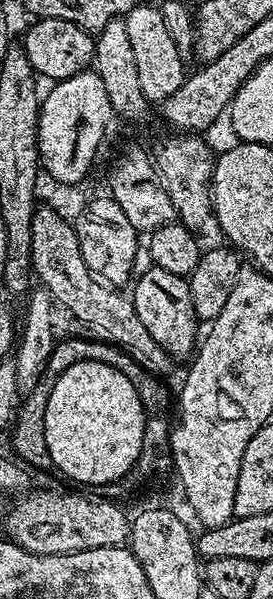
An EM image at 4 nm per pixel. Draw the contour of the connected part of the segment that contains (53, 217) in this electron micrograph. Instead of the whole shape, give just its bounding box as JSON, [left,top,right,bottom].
[31,204,173,375]

